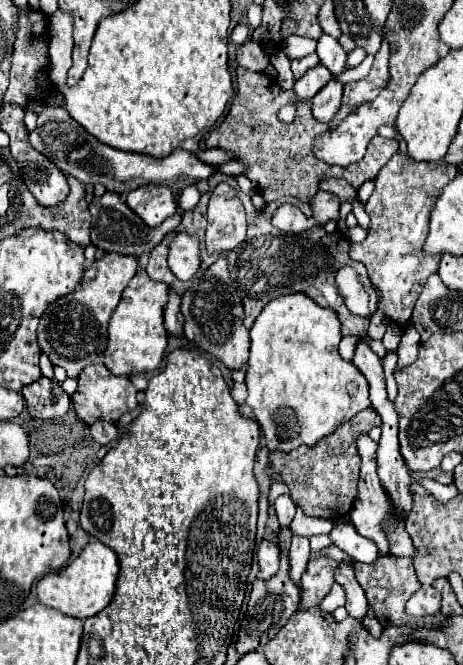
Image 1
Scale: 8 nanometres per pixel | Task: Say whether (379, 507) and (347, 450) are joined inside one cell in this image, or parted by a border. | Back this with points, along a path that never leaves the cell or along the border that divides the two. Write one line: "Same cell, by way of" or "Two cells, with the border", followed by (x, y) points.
Two cells, with the border (347, 518), (358, 494), (361, 467), (358, 439), (362, 435), (368, 434)

